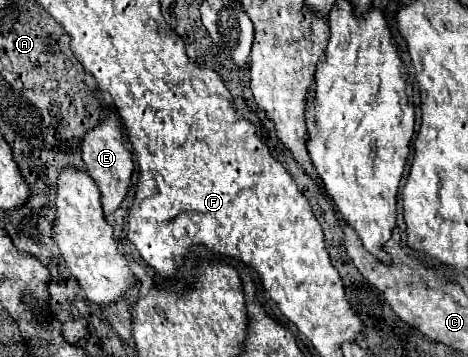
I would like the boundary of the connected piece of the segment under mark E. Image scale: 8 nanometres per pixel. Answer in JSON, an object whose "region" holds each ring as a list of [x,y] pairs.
{"region":[[[110,112],[108,118],[102,124],[98,124],[94,130],[90,130],[84,136],[84,142],[82,142],[82,160],[84,160],[86,172],[92,176],[92,180],[100,188],[102,208],[104,208],[104,214],[108,218],[122,204],[122,200],[124,200],[124,196],[128,192],[128,186],[130,186],[132,170],[134,170],[132,154],[130,154],[130,150],[128,150],[128,146],[124,142],[122,122],[120,122],[120,118],[114,112]]]}

